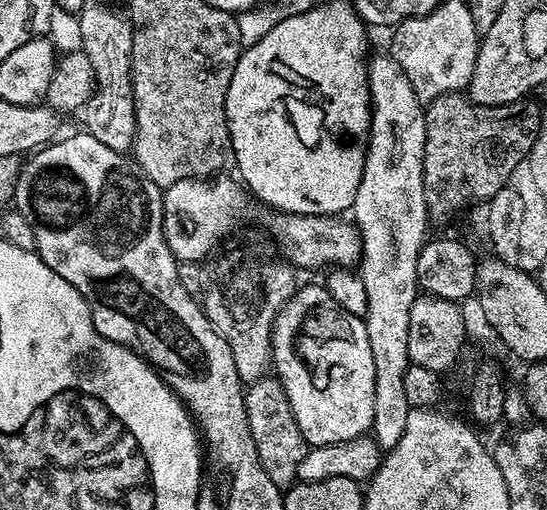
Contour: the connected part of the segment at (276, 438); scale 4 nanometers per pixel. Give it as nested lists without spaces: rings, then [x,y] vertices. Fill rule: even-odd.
[[[267,374],[263,380],[249,385],[245,389],[244,395],[246,397],[248,426],[252,430],[252,442],[256,442],[256,454],[260,454],[260,466],[264,466],[264,474],[268,474],[268,478],[272,478],[276,487],[285,490],[298,480],[300,462],[304,462],[304,454],[308,451],[304,434],[300,434],[300,426],[296,426],[296,418],[292,414],[288,394],[279,380],[273,375]]]

